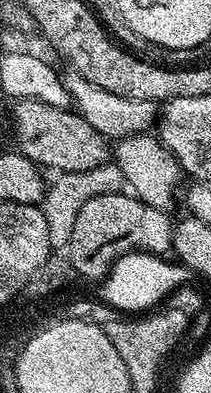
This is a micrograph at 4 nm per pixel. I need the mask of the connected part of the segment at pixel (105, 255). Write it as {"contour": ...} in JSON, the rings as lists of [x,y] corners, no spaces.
{"contour":[[[128,191],[94,195],[90,203],[82,203],[82,211],[78,211],[78,219],[74,219],[74,231],[66,246],[71,268],[84,277],[103,279],[116,260],[128,253],[171,254],[174,221],[168,216],[165,210],[142,203]]]}

